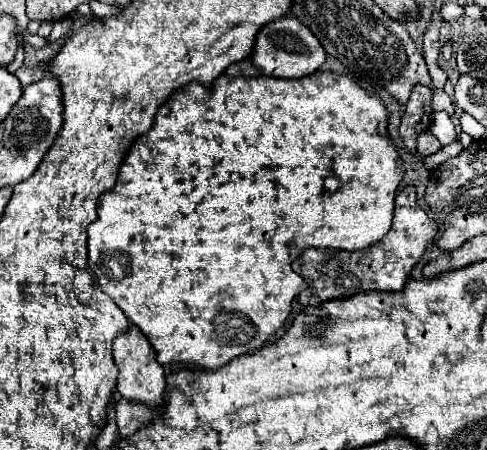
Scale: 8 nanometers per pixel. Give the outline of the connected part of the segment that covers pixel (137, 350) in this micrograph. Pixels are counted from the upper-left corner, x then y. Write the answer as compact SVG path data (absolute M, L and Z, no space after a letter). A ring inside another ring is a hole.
M134 326L114 338L114 362L118 366L118 380L116 392L128 400L146 402L150 408L156 408L162 402L164 394L164 372L162 366L156 362L156 352L150 346L148 338Z

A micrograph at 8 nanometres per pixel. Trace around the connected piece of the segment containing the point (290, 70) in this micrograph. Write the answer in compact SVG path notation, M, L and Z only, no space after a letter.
M294 16L278 18L270 24L266 24L256 38L256 46L252 52L252 62L254 66L264 74L264 76L276 76L276 78L304 78L308 74L314 74L320 70L320 66L326 60L326 52L318 38L310 32L308 26L298 22Z

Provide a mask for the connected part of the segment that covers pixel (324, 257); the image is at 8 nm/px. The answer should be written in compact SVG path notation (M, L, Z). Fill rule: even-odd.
M414 186L402 188L402 192L396 196L396 212L394 212L392 228L380 242L358 252L306 248L294 260L294 270L300 272L308 284L308 288L298 296L298 302L302 306L320 306L326 300L348 298L368 290L378 290L378 292L402 290L410 276L410 270L424 254L424 248L432 240L436 230L438 230L436 222L428 218L428 214L418 206Z

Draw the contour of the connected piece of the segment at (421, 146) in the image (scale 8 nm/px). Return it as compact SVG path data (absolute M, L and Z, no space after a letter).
M426 130L426 132L422 132L422 134L418 136L418 154L420 154L420 156L436 154L440 148L442 148L442 144L436 140L436 136L434 136L430 130Z

